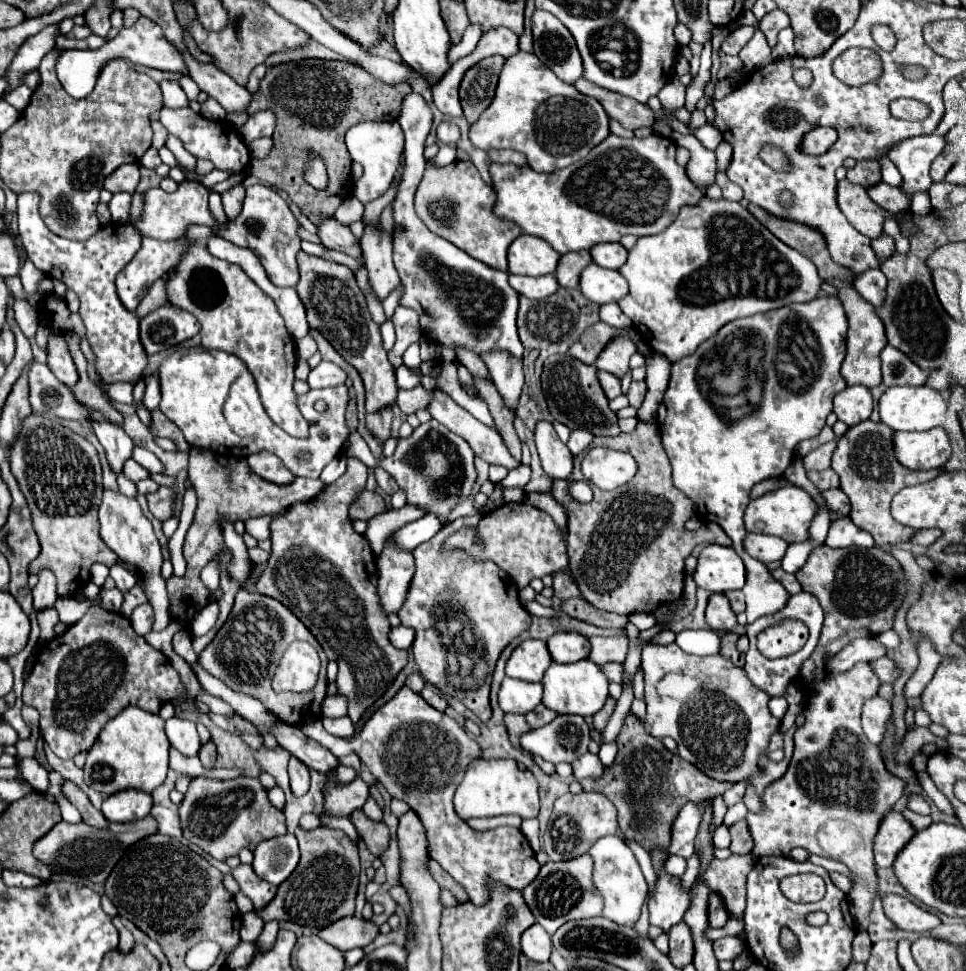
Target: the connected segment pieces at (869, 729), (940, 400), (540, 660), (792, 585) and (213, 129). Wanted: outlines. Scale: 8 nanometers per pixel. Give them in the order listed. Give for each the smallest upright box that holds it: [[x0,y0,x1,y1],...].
[[863,696,892,744],[879,386,947,430],[507,640,551,682],[770,568,802,595],[159,108,249,172]]

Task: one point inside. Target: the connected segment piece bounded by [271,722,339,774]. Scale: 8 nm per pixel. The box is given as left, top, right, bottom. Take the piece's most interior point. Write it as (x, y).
(292, 739)

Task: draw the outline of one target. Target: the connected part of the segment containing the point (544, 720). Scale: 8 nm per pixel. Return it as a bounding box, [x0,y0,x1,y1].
[525,704,557,728]

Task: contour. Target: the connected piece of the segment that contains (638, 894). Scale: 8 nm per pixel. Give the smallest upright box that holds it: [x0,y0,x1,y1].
[589,836,647,924]

